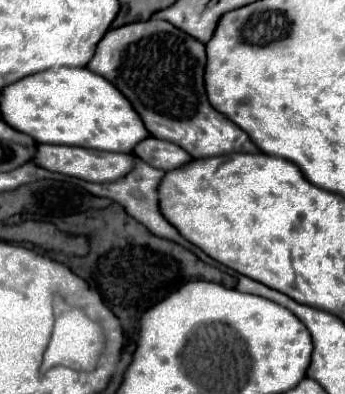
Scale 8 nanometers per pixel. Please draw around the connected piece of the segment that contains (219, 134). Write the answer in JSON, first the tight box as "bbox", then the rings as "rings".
{"bbox":[88,20,258,158],"rings":[[[166,20],[132,22],[110,30],[94,48],[88,70],[112,82],[134,106],[150,136],[184,148],[192,158],[220,156],[230,152],[258,152],[248,134],[216,112],[204,90],[204,44],[178,30]]]}

